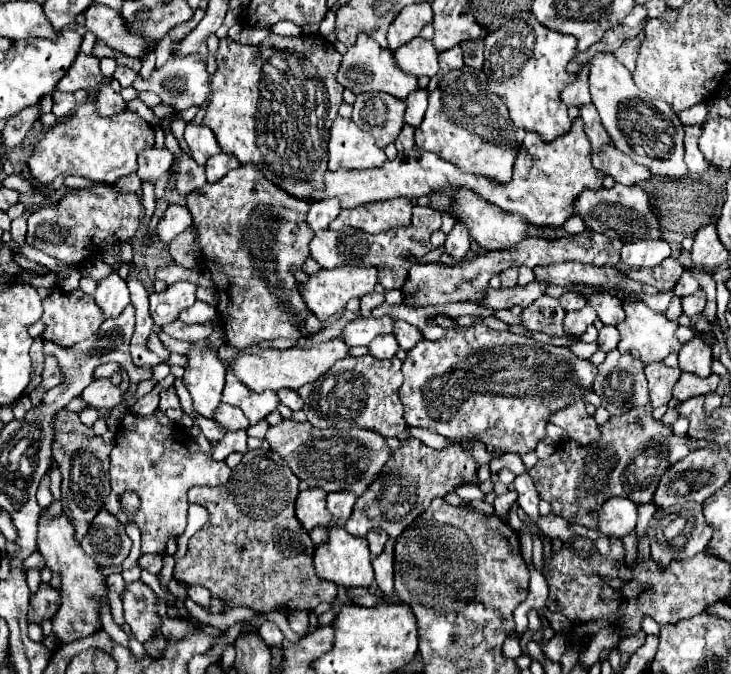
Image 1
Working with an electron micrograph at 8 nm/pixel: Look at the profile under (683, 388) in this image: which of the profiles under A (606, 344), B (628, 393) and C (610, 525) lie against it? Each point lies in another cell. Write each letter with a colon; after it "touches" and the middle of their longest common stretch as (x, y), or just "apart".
A: apart
B: apart
C: apart

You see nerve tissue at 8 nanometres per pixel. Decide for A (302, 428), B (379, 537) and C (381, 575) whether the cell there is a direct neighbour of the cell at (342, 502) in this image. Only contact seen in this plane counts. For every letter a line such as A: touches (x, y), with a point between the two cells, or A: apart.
A: touches (344, 489)
B: apart
C: apart

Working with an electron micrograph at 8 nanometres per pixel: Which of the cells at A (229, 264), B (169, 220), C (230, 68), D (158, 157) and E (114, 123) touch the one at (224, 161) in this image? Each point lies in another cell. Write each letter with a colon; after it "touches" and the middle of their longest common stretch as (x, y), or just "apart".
A: touches (225, 175)
B: apart
C: touches (234, 155)
D: apart
E: apart

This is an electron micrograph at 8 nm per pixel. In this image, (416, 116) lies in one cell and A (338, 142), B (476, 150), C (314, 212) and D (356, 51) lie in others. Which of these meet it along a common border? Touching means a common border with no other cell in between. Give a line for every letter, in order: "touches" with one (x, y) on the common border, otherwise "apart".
A: apart
B: touches (425, 111)
C: apart
D: touches (411, 93)

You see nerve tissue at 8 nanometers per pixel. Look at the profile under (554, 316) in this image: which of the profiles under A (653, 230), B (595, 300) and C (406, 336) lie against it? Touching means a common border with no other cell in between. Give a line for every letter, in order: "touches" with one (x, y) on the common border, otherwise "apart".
A: apart
B: apart
C: apart

